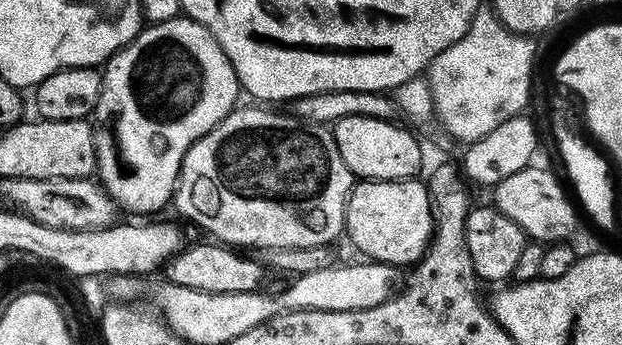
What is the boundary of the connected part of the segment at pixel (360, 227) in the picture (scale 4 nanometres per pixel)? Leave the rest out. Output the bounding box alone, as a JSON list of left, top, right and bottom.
[344,179,433,267]

